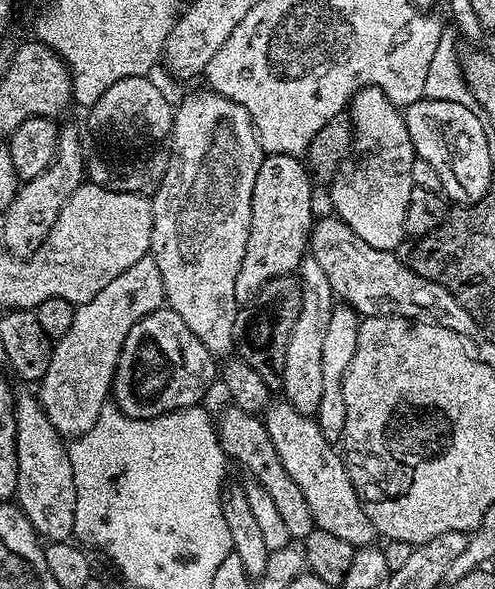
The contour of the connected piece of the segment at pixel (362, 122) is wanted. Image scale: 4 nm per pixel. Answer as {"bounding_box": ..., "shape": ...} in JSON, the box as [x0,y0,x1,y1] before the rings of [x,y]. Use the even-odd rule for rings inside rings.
{"bounding_box":[330,86,417,252],"shape":[[[374,86],[362,88],[357,92],[349,105],[349,113],[354,128],[354,151],[360,152],[355,168],[344,171],[330,185],[331,206],[334,215],[338,216],[357,234],[357,238],[365,238],[369,246],[377,246],[377,250],[395,252],[407,236],[405,230],[405,209],[409,207],[409,194],[416,188],[413,182],[413,166],[417,163],[415,147],[409,138],[409,130],[403,121],[403,112],[380,88]]]}

